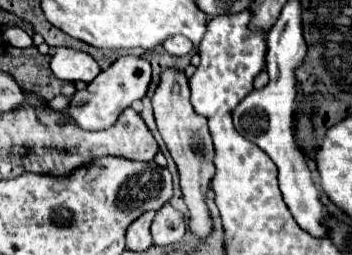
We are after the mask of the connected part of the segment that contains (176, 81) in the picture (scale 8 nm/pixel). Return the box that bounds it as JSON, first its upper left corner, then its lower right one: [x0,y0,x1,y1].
[152,69,214,239]

